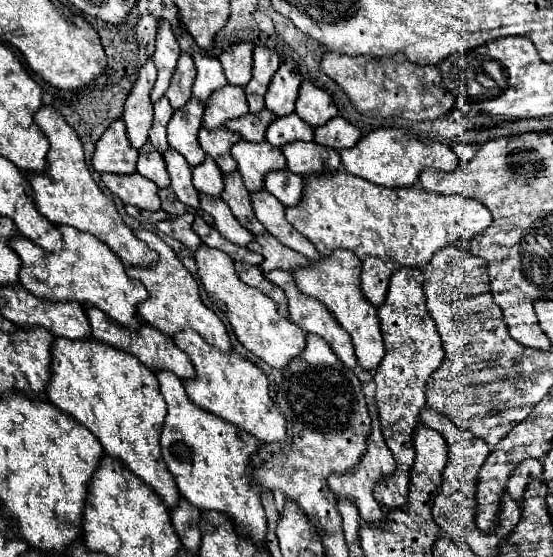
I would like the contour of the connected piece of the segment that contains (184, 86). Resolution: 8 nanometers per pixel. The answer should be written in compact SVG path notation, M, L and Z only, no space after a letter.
M182 52L180 58L178 58L178 66L176 66L174 74L172 74L170 86L168 86L168 90L166 90L166 96L168 96L170 104L172 104L176 110L178 110L180 106L184 106L186 100L190 100L194 78L196 78L194 62L192 62L190 54Z

